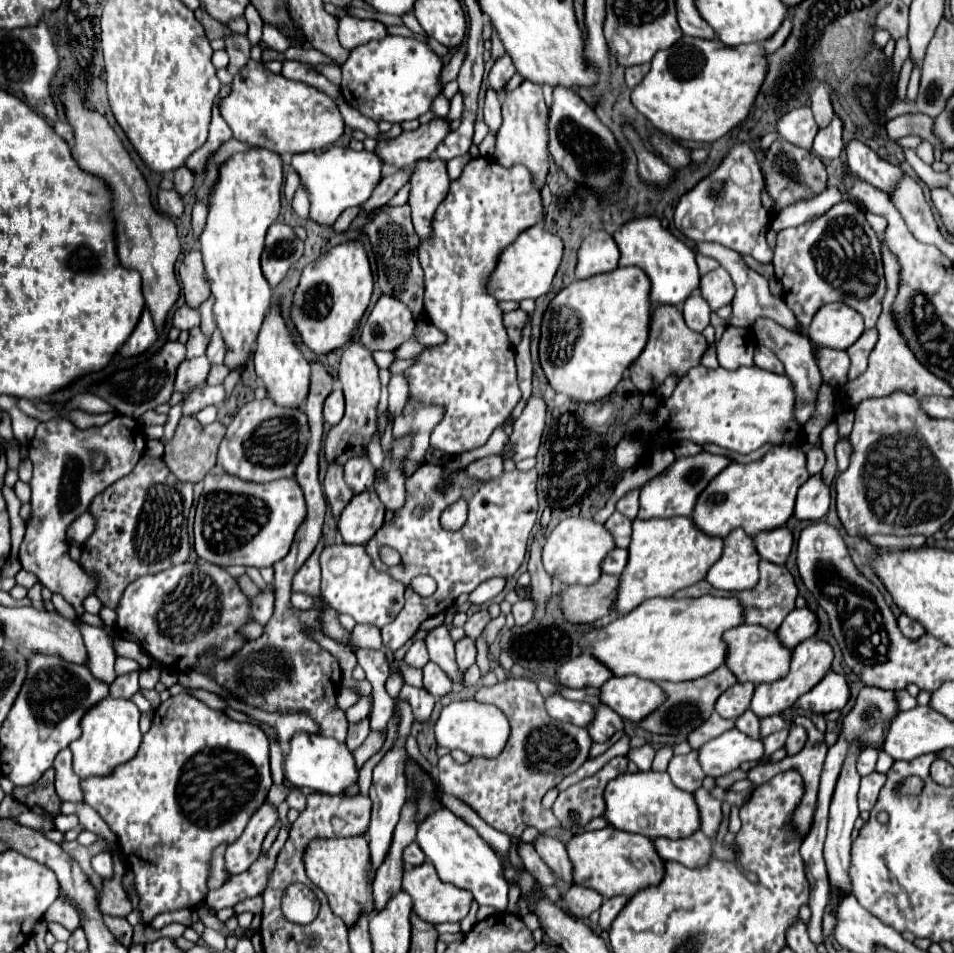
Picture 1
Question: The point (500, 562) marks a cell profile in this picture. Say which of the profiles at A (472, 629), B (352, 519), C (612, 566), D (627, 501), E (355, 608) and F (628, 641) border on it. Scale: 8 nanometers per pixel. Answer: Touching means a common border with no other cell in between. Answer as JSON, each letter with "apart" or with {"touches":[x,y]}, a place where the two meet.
{"A":"apart","B":{"touches":[375,533]},"C":"apart","D":"apart","E":{"touches":[393,578]},"F":"apart"}

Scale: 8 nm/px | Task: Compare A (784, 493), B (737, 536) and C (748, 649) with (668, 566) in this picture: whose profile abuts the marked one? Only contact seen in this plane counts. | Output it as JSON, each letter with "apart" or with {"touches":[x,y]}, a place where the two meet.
{"A":{"touches":[703,530]},"B":{"touches":[716,560]},"C":"apart"}

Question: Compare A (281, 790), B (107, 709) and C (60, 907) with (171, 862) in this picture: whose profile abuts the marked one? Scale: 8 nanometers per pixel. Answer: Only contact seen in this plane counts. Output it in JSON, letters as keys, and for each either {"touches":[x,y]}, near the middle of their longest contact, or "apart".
{"A":{"touches":[267,791]},"B":{"touches":[117,765]},"C":"apart"}

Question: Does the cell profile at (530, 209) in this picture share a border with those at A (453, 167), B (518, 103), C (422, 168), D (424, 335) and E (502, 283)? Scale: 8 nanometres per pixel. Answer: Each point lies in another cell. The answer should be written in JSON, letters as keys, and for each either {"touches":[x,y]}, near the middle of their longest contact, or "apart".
{"A":{"touches":[462,170]},"B":{"touches":[515,165]},"C":{"touches":[434,214]},"D":{"touches":[437,328]},"E":{"touches":[499,257]}}

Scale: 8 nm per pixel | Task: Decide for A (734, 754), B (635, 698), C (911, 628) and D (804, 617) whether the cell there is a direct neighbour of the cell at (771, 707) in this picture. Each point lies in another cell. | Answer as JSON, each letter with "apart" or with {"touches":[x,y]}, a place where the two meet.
{"A":"apart","B":"apart","C":"apart","D":{"touches":[804,640]}}

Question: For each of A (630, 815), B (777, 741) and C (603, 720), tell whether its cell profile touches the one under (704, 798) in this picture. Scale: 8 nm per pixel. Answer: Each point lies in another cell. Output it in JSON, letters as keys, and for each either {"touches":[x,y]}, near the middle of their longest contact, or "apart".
{"A":{"touches":[697,810]},"B":"apart","C":"apart"}

